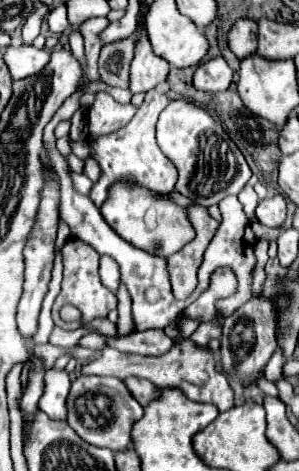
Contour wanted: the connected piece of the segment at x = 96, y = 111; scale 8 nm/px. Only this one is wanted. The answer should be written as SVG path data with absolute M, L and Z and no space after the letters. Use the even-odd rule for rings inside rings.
M97 91L95 101L85 111L85 119L89 123L89 137L101 137L109 135L129 123L129 119L135 115L137 107L127 103L117 103L109 93Z

